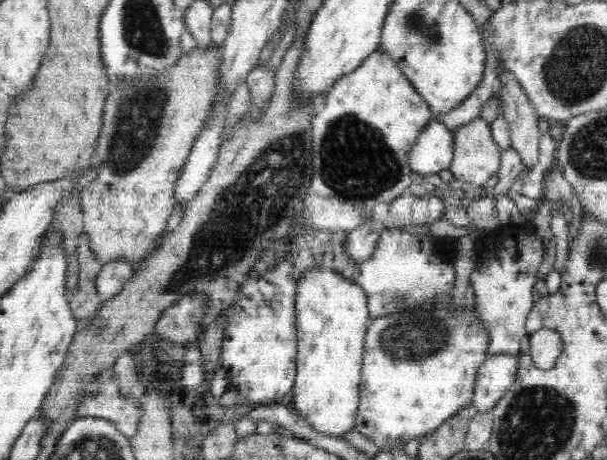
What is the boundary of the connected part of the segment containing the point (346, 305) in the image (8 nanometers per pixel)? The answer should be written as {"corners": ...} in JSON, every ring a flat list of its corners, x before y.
{"corners":[[316,265,302,272,295,291,298,347,296,378,287,403,293,404,293,410,305,418,311,429,337,438,345,437,347,433,356,430,364,341,371,321,365,292,360,285,349,281,347,274,335,273,332,269]]}

